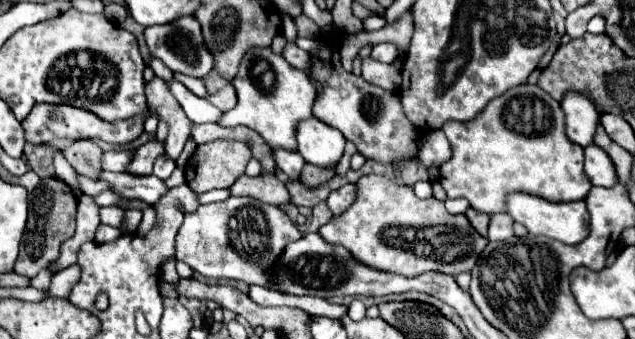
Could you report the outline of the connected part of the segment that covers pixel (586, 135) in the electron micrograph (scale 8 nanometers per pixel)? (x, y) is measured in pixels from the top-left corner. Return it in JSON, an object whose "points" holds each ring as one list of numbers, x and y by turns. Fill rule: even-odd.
{"points":[[569,92,569,96,561,100,561,106,567,116,569,140,579,146,593,144,593,136,599,126,599,114,593,108,593,102,585,100,585,96,577,96,577,92]]}

